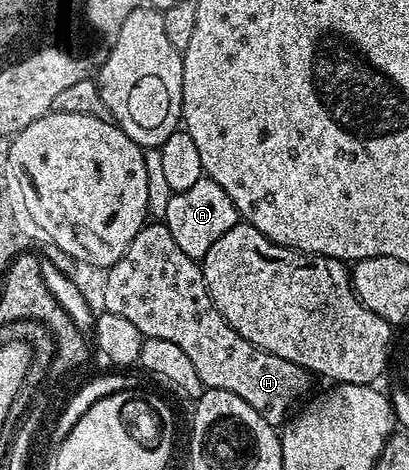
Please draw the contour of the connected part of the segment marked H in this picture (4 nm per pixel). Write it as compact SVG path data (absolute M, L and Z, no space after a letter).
M148 222L142 230L129 242L129 250L121 254L121 258L113 267L106 269L108 282L105 289L105 309L113 314L121 314L121 318L133 322L137 330L141 330L144 338L165 338L165 342L173 342L181 349L197 370L204 389L216 388L229 390L229 394L237 394L241 402L249 402L265 422L276 426L282 425L292 415L295 403L311 388L312 373L306 372L297 362L285 362L285 358L277 358L277 354L269 354L257 346L253 346L217 310L213 298L207 289L202 267L173 242L173 234L169 234L166 223Z

